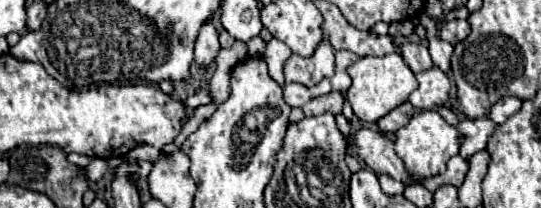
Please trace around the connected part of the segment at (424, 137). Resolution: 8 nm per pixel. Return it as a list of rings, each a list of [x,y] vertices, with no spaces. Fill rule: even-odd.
[[[430,109],[430,111],[416,113],[406,127],[396,131],[394,151],[404,161],[406,171],[412,175],[412,179],[424,181],[428,177],[434,177],[434,175],[440,175],[446,171],[446,161],[450,157],[458,155],[460,143],[462,143],[462,137],[460,137],[458,129],[448,125],[436,109]]]

